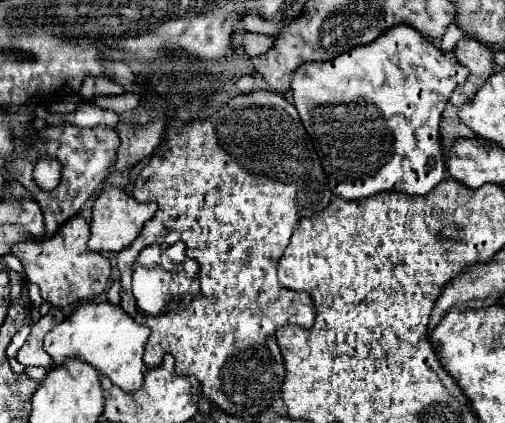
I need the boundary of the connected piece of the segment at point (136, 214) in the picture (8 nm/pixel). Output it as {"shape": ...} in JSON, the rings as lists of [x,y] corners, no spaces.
{"shape":[[[106,187],[96,197],[92,207],[92,221],[90,221],[90,241],[88,249],[98,253],[118,253],[126,249],[142,231],[144,223],[152,219],[156,213],[156,203],[138,203],[134,197],[124,193],[120,187]]]}

